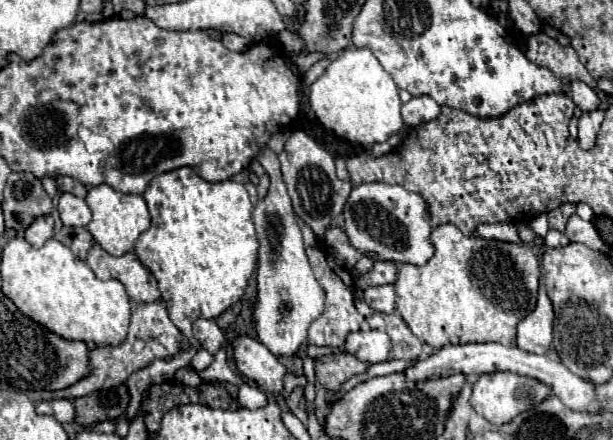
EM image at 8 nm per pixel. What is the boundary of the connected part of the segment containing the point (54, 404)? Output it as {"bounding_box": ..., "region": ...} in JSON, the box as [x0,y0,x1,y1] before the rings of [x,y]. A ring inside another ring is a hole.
{"bounding_box":[36,398,76,422],"region":[[[66,398],[40,402],[40,404],[36,406],[36,410],[38,410],[40,414],[50,414],[50,416],[54,416],[58,422],[74,422],[74,418],[76,418],[74,404],[72,404],[72,400],[66,400]]]}

